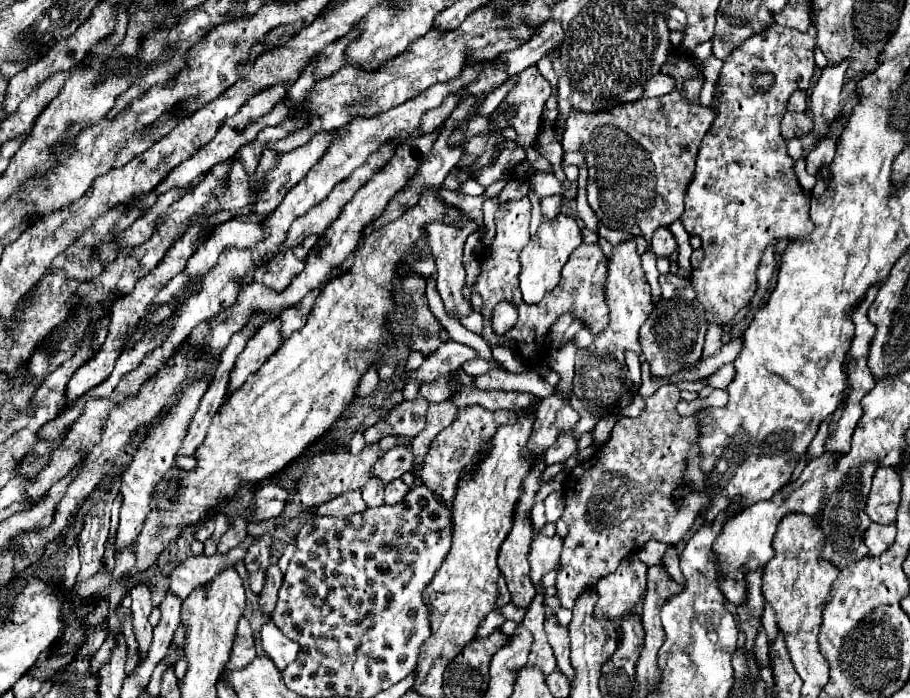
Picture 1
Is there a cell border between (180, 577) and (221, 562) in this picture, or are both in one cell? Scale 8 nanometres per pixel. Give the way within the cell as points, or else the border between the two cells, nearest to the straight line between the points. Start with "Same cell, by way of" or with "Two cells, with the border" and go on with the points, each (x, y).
Same cell, by way of (188, 576), (206, 575)

